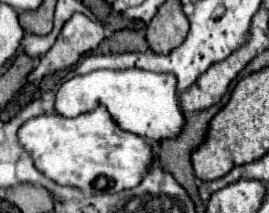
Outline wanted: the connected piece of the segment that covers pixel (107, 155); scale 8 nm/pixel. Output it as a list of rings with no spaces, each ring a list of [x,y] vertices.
[[[103,106],[75,118],[61,114],[37,116],[21,126],[19,142],[33,156],[39,172],[57,184],[75,186],[87,194],[121,192],[139,186],[155,158],[153,146],[141,136],[121,130]]]

